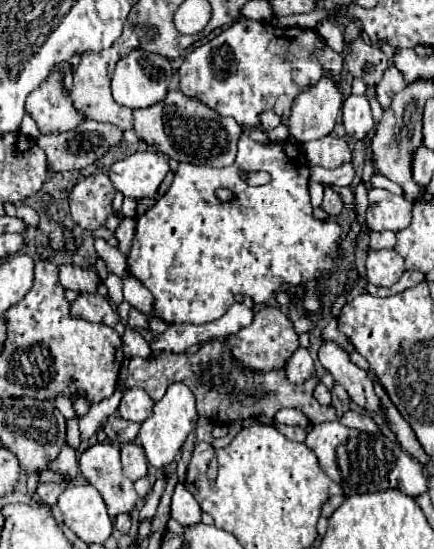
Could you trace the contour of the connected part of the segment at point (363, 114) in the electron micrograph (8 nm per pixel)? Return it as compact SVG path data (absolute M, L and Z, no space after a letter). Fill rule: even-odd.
M349 95L343 101L343 125L345 133L353 139L363 139L375 125L371 107L365 95Z

